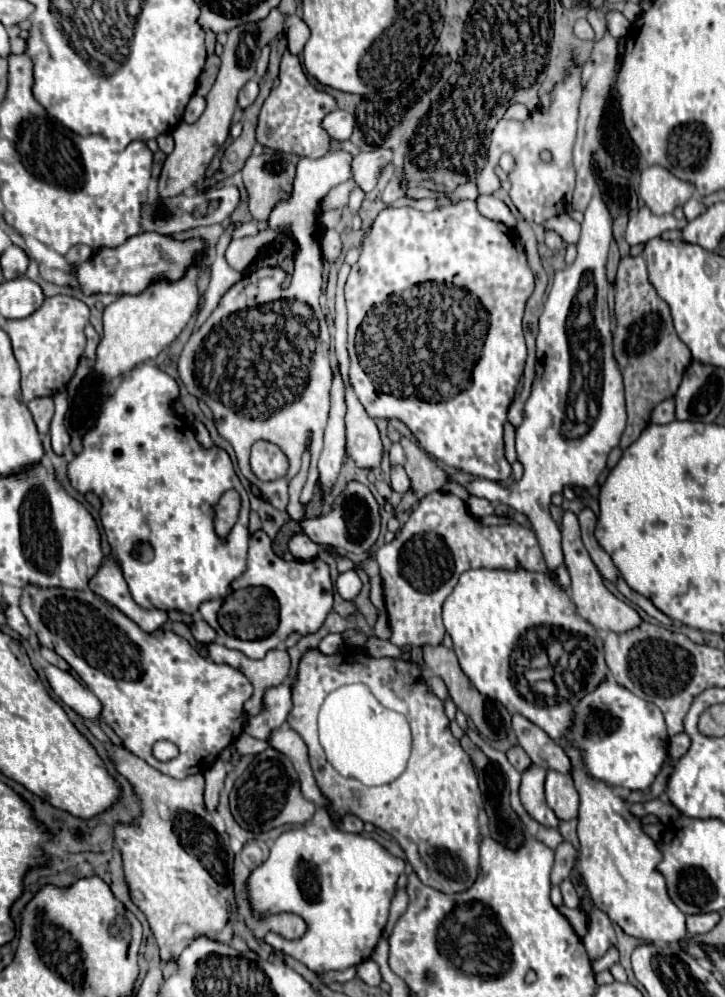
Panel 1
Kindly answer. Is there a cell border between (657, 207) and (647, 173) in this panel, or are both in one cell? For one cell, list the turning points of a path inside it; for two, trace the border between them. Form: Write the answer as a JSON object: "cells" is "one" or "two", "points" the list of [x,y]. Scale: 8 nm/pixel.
{"cells":"one","points":[[653,202]]}

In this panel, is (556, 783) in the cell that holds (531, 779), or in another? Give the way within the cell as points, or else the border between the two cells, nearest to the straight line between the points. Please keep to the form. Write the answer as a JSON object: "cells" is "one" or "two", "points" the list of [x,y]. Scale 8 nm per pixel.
{"cells":"two","points":[[547,771],[545,779],[546,802],[548,803],[548,806],[556,813],[556,816],[561,821]]}

